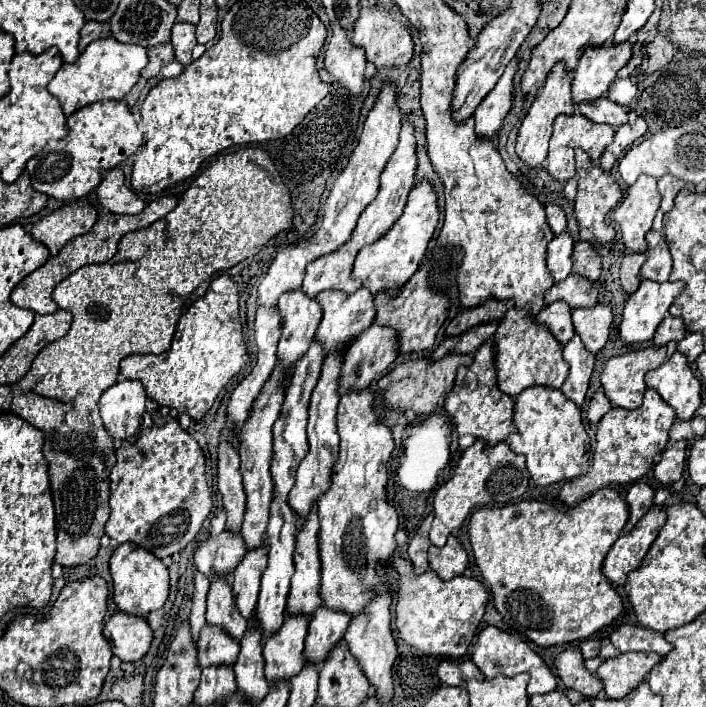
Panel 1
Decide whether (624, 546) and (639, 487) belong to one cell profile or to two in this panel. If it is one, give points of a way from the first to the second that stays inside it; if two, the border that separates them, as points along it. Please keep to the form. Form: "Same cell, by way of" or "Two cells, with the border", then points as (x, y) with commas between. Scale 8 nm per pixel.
Two cells, with the border (623, 533), (629, 532), (653, 508), (654, 505)

